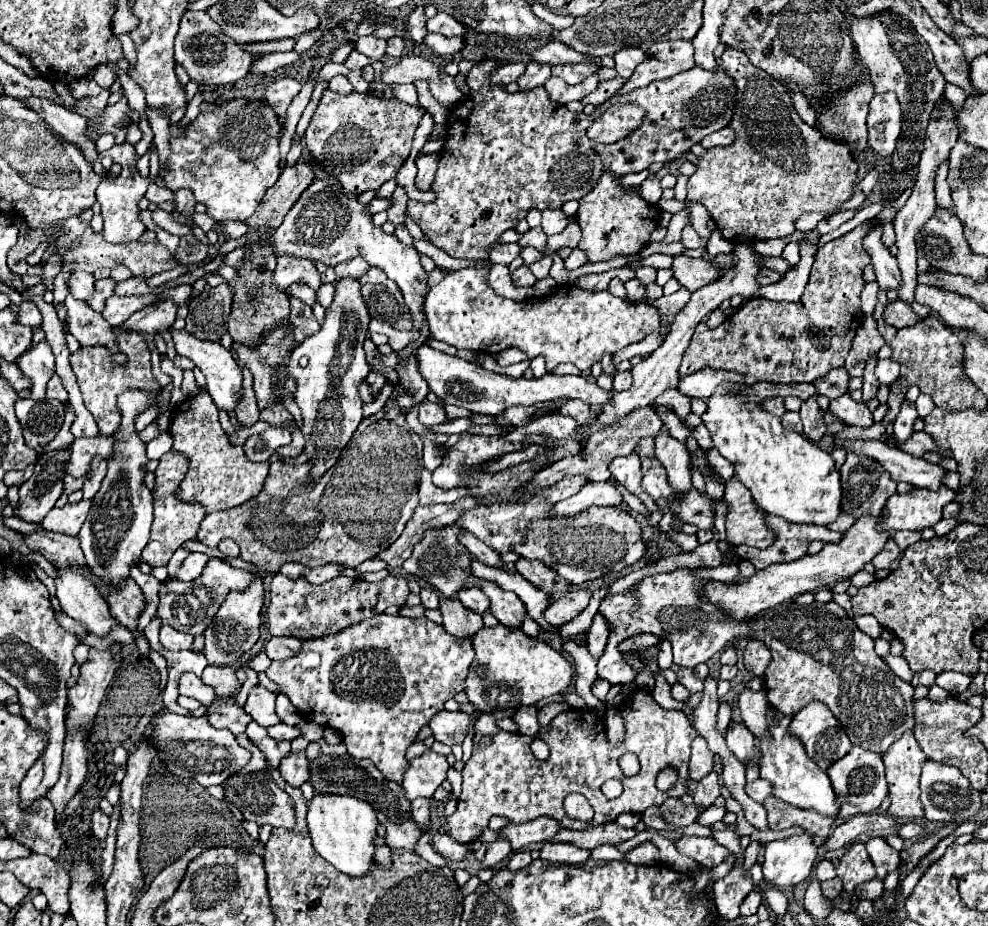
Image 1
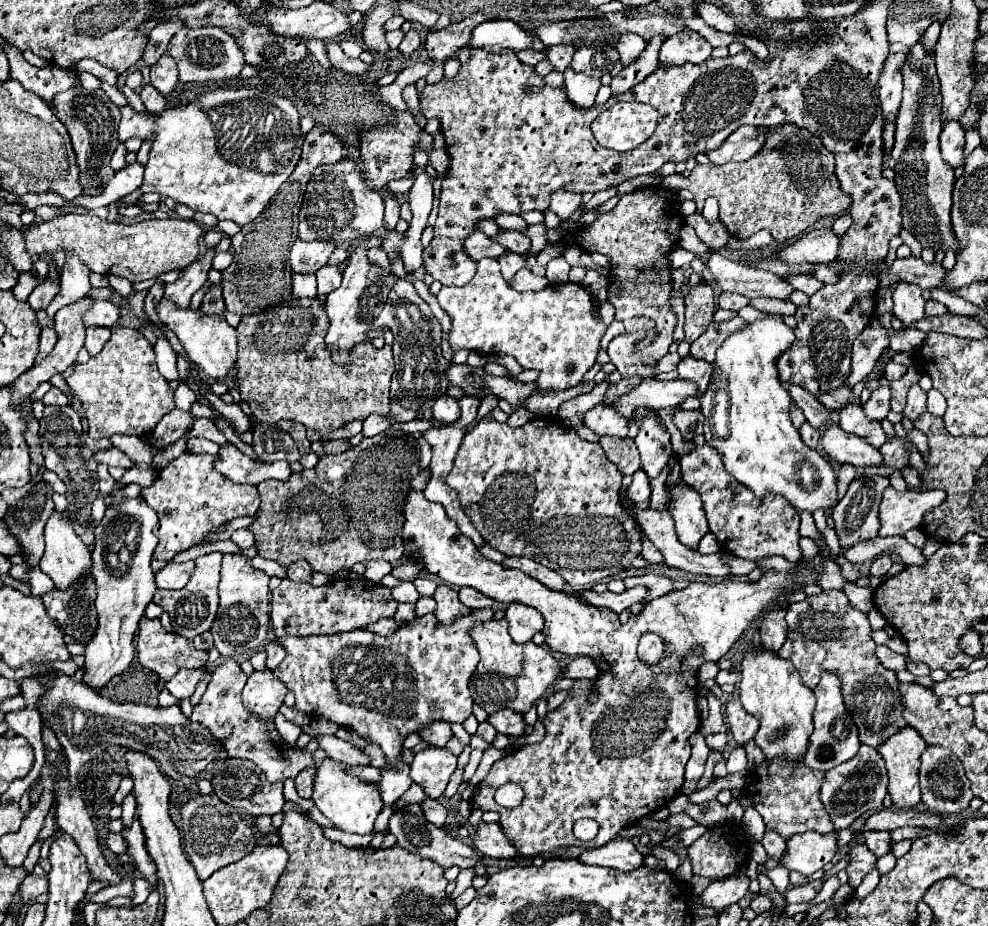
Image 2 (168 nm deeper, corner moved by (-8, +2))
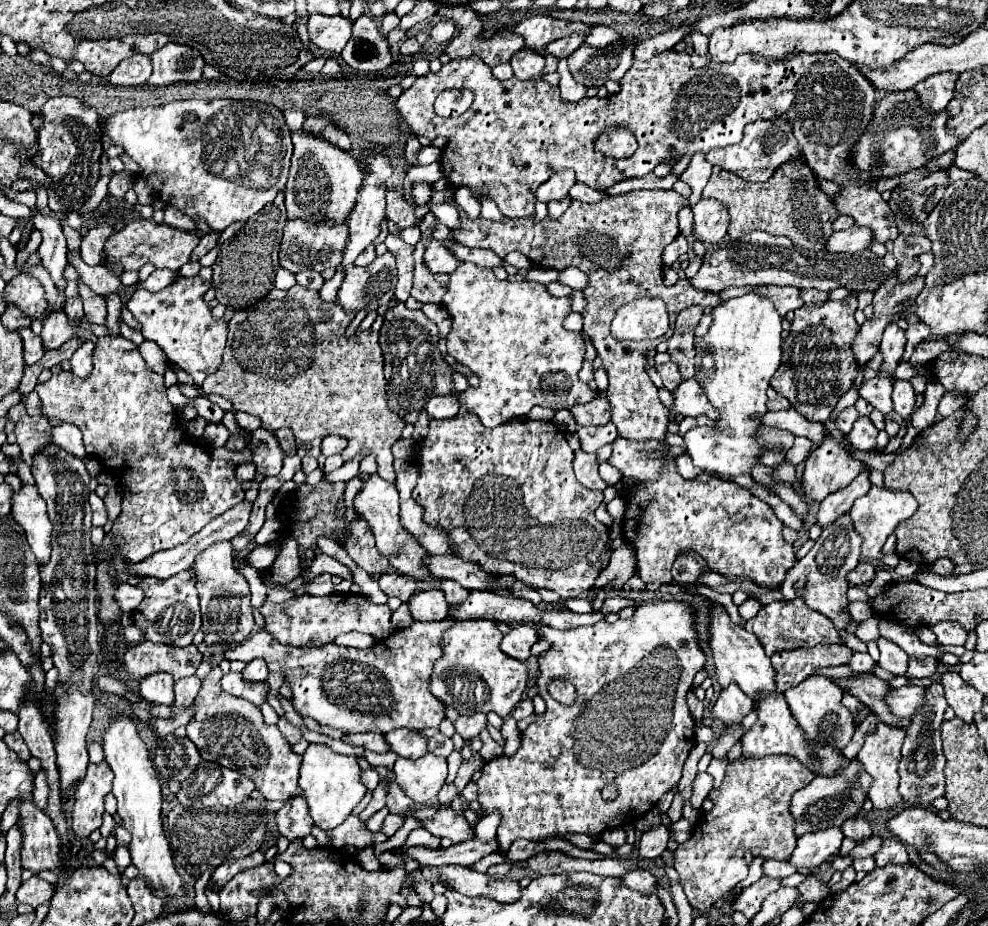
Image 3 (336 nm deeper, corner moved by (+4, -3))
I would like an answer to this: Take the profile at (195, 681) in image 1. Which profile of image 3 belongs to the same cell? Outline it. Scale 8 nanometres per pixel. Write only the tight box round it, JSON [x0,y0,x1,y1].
[141,673,175,705]

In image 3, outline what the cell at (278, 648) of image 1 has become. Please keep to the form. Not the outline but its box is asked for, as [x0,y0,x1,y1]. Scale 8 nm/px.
[243,659,267,681]

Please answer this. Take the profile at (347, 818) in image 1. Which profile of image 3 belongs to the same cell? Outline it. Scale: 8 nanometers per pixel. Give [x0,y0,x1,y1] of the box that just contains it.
[299,745,367,829]

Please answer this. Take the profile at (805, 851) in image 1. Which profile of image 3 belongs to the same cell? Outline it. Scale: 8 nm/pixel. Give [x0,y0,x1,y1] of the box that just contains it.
[789,827,843,871]

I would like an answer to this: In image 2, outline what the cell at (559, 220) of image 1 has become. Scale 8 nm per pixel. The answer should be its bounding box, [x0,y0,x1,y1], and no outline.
[549,190,583,220]

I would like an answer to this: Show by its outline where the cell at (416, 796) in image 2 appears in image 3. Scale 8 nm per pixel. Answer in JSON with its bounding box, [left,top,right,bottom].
[365,807,387,831]

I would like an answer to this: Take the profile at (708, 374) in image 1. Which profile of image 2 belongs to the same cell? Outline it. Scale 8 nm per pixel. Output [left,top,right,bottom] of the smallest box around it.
[677,356,713,394]

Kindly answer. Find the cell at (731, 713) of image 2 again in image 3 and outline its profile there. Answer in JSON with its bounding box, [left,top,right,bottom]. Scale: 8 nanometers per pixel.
[713,683,753,727]

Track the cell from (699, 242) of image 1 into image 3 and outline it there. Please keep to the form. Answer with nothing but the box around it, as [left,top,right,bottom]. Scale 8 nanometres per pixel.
[693,199,727,247]

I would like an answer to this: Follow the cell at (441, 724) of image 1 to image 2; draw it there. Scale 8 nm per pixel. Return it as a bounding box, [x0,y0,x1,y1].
[419,722,451,746]

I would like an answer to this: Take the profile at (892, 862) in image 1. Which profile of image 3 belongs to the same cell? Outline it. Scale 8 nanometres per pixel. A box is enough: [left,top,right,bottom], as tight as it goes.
[843,817,871,843]

